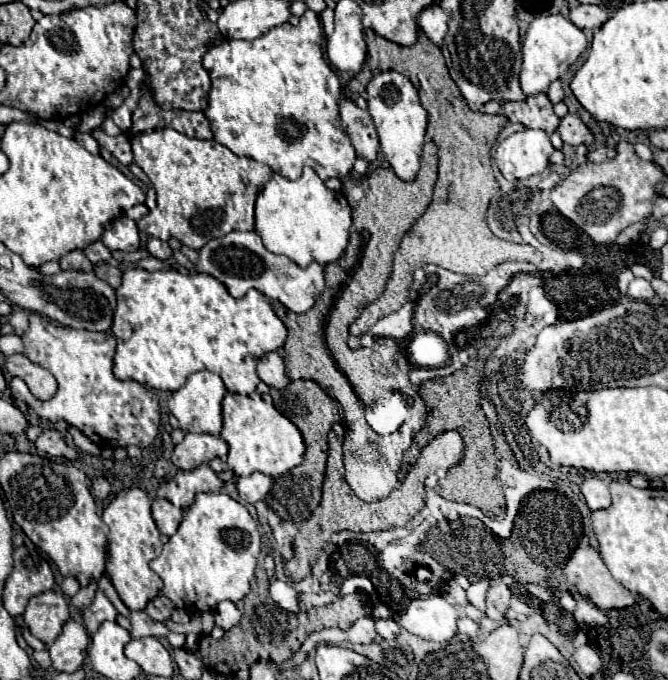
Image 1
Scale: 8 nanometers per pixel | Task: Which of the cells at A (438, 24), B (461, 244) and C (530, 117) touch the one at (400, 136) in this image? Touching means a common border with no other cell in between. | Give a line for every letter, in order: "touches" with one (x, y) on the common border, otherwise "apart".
A: apart
B: touches (417, 92)
C: apart

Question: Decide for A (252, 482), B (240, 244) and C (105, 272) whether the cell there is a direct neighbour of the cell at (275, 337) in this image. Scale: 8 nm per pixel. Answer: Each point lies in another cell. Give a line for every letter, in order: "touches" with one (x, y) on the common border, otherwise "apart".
A: apart
B: touches (228, 291)
C: touches (121, 279)

